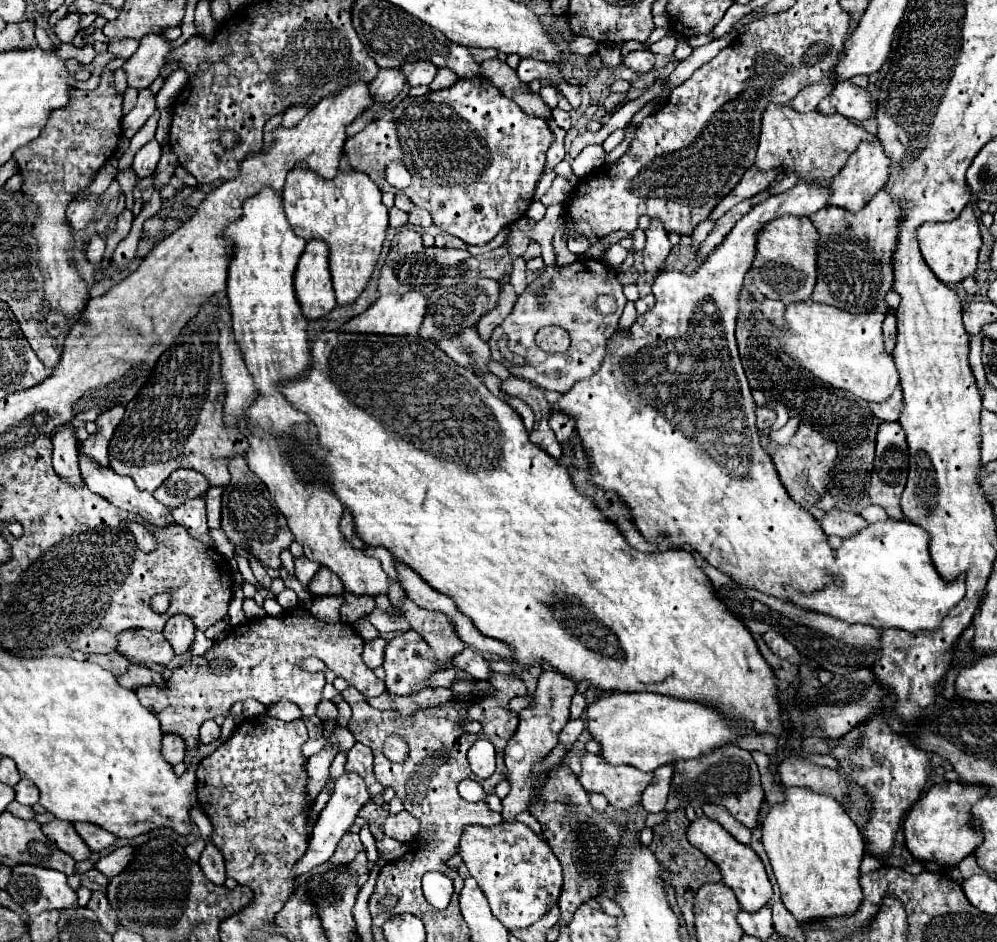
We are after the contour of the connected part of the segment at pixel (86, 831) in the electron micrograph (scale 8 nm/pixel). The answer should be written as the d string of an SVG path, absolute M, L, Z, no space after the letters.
M75 823L75 829L83 837L83 841L91 847L91 851L103 851L117 841L115 835L111 835L109 831L101 829L93 823Z

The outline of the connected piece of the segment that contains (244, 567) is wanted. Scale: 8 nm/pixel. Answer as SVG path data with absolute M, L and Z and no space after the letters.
M238 551L235 552L234 555L235 559L237 560L238 570L241 571L241 575L243 575L243 579L247 581L247 583L251 583L257 591L261 589L261 585L257 583L257 579L253 577L253 573L251 573L251 569L249 569L249 562L248 560L243 557Z

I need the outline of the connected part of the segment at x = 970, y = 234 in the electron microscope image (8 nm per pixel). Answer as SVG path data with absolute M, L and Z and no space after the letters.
M967 203L961 215L949 223L923 223L917 231L917 239L919 239L919 247L925 263L943 283L947 285L961 283L963 279L975 275L981 235L979 235L977 219L973 215L973 203Z

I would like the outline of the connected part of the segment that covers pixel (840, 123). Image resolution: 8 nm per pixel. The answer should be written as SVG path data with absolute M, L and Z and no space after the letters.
M771 103L763 113L761 139L757 149L755 167L759 171L781 169L783 175L797 173L799 181L815 181L819 185L827 185L847 163L849 155L857 151L861 141L875 139L873 133L863 127L845 121L843 115L821 115L819 111L797 113L789 105Z

